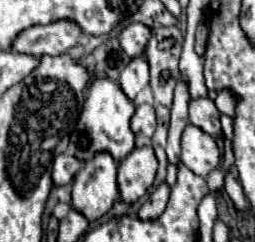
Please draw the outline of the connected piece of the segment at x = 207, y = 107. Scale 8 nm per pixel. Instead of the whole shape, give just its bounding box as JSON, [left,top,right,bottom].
[189,98,223,138]

